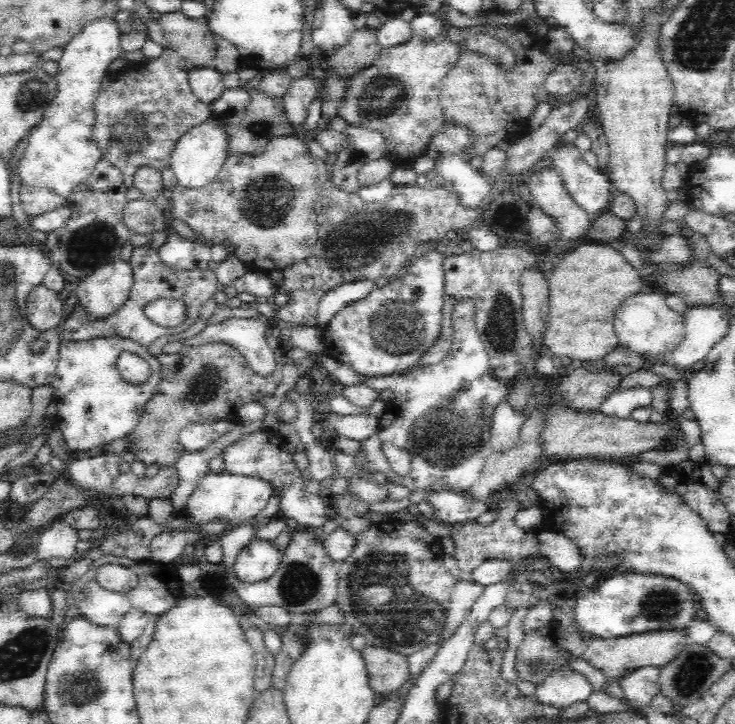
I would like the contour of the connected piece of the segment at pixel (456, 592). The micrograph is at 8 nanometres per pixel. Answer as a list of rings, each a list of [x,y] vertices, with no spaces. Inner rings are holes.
[[[462,578],[457,581],[449,600],[447,608],[446,622],[439,636],[440,646],[456,632],[456,628],[464,622],[464,619],[469,615],[469,610],[473,604],[480,598],[484,586],[477,582],[472,582]]]

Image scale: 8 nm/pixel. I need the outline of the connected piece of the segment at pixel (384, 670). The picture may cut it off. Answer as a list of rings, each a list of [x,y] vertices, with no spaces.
[[[380,646],[361,650],[366,664],[368,683],[374,693],[388,696],[411,679],[407,656]]]

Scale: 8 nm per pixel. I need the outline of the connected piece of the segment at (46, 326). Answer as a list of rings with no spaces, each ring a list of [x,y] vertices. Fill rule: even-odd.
[[[43,284],[34,287],[28,294],[25,313],[26,321],[38,331],[56,330],[66,317],[57,293]]]

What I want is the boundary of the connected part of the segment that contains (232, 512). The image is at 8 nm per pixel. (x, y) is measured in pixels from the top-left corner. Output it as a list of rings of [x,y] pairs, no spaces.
[[[210,471],[208,476],[204,476],[192,491],[184,514],[180,512],[177,516],[191,518],[195,524],[208,524],[212,520],[224,520],[225,525],[233,527],[254,518],[260,510],[264,510],[272,495],[273,487],[268,481],[229,474],[226,471],[220,474]]]

